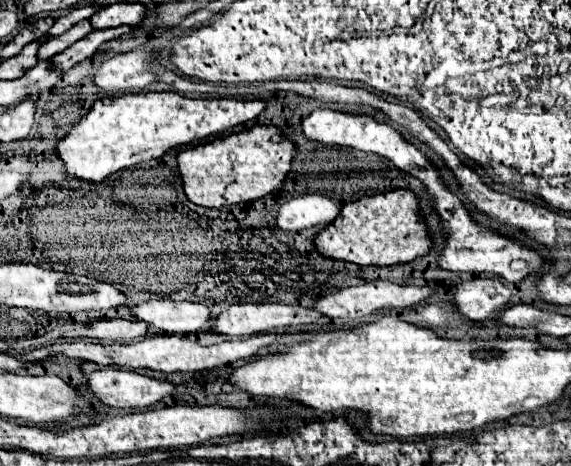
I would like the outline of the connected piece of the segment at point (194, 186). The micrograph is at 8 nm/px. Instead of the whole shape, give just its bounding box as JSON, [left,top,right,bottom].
[177,125,295,209]

